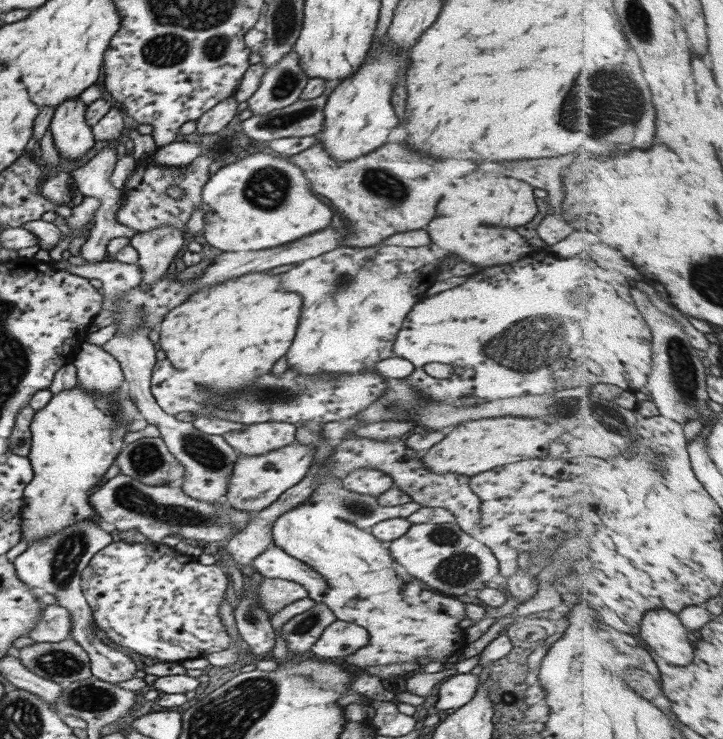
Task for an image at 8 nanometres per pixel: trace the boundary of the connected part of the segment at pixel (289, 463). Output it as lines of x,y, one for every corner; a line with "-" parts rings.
294,442
260,456
239,454
232,467
232,474
229,476
225,494
227,504
251,514
263,511
264,508
268,508
268,505
275,503
283,492
302,480
307,469
313,464
315,452
314,445
306,446

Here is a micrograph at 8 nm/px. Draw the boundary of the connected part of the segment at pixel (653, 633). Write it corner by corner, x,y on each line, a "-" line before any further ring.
670,609
647,612
641,627
640,637
658,655
678,667
690,666
694,662
696,646
679,613

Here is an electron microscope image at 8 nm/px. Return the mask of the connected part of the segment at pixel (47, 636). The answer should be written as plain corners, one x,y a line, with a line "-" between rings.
42,606
41,619
27,636
36,643
57,643
70,638
73,627
70,611
62,606

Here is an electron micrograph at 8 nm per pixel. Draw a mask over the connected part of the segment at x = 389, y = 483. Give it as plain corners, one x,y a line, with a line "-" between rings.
373,468
353,470
342,478
341,483
350,492
369,494
376,497
394,486
392,478
381,470
374,470

